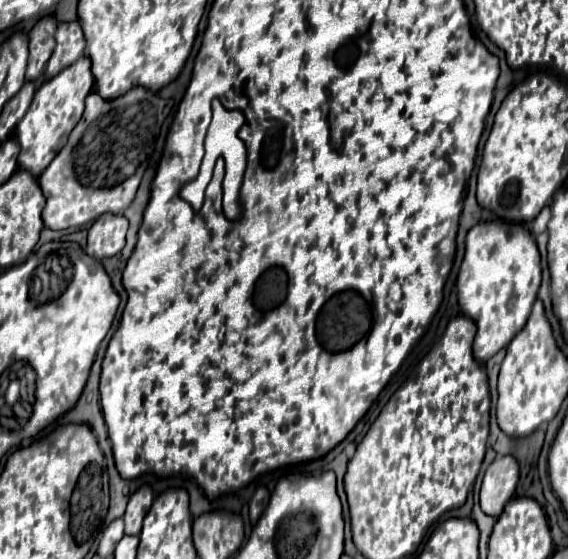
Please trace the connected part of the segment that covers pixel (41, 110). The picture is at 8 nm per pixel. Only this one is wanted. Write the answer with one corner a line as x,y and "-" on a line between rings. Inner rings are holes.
80,57
76,63
72,63
72,67
66,67
64,71
60,71
60,75
40,85
30,109
16,127
18,143
20,143
19,168
26,169
34,177
38,177
50,165
50,161
56,157
60,147
66,143
68,133
80,121
84,111
84,99
92,91
92,87
94,87
94,77
90,71
88,57

